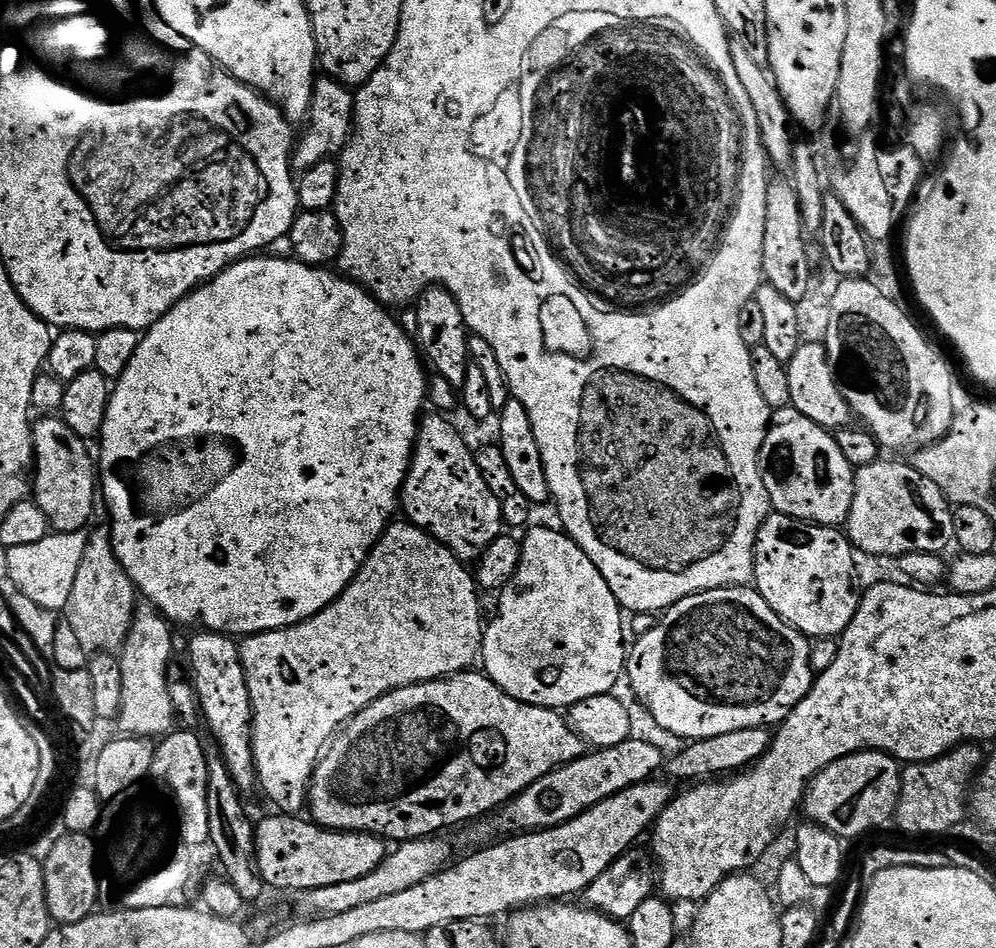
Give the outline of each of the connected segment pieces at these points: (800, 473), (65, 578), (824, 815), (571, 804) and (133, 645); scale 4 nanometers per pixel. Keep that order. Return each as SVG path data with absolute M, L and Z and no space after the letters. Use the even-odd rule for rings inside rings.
M789 406L773 411L772 422L760 451L760 473L768 491L769 505L779 515L825 526L840 526L847 521L856 493L856 473L852 464L846 462L846 454L838 450L835 435L829 429L818 426L818 422L810 422L810 418L806 418L806 414L797 408Z
M56 532L42 538L40 542L30 545L14 546L8 550L8 570L10 578L38 606L46 606L46 610L59 613L67 606L71 596L74 580L77 577L78 566L86 553L89 533Z
M855 752L846 758L842 758L838 762L834 762L830 766L826 766L823 770L814 777L807 785L804 793L804 802L802 805L802 812L805 812L807 819L811 823L816 824L818 827L825 828L827 831L832 832L834 835L839 836L844 842L849 842L855 836L864 836L867 832L872 832L875 828L880 828L883 824L892 824L896 815L896 807L900 805L900 777L902 775L901 761L897 760L895 756L887 756L884 752Z
M633 738L618 746L589 751L582 758L538 778L538 782L525 792L518 793L487 821L488 828L492 832L504 832L500 834L519 834L541 832L544 828L565 824L630 786L648 783L663 769L666 763L664 754L661 748L646 738Z
M155 610L137 611L132 631L119 655L122 670L123 704L118 726L130 736L163 738L173 731L176 708L168 685L168 667L172 664L173 625Z

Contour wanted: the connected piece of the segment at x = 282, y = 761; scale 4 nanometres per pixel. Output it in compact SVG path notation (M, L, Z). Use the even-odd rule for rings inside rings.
M393 522L382 534L382 538L372 547L368 561L360 567L360 573L350 582L347 590L338 597L326 610L322 610L316 616L303 620L282 630L263 632L257 636L243 637L240 644L240 657L242 666L246 670L246 682L250 686L250 698L252 699L252 745L256 758L256 777L258 788L265 792L279 811L284 814L300 814L305 811L308 802L308 791L312 789L312 773L316 771L316 765L320 763L329 744L345 726L351 724L353 718L366 706L370 706L378 698L390 694L399 688L425 684L431 680L443 680L446 676L456 676L460 672L467 672L477 663L484 646L484 630L486 620L480 617L481 593L474 579L473 573L466 569L465 561L455 556L440 540L435 540L429 532L424 532L417 524L407 522Z

